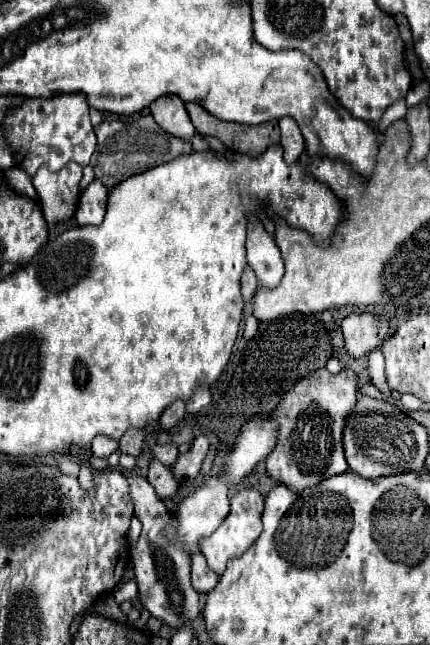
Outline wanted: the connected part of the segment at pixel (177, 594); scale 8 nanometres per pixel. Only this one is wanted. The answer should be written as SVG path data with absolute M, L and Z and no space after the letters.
M122 470L122 474L130 486L128 494L130 502L134 504L134 516L142 522L142 534L138 538L136 550L132 552L140 604L146 606L154 618L160 618L174 628L188 626L200 612L200 596L190 584L190 558L184 556L180 548L168 548L168 544L160 540L160 532L164 532L164 524L168 524L170 514L162 500L158 500L148 480L142 478L136 470Z

